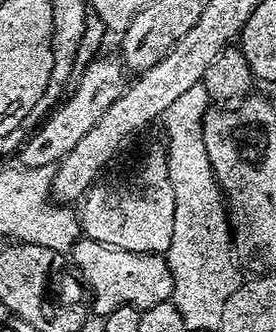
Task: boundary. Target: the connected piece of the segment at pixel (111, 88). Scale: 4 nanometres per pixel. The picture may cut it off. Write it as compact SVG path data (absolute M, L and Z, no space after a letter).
M103 59L92 61L90 67L86 67L79 83L38 127L29 132L27 141L18 150L19 164L23 168L48 169L55 166L76 146L78 139L82 139L82 135L86 135L86 131L90 131L90 127L98 123L98 119L110 107L110 103L114 103L114 99L118 99L118 95L122 95L126 88L125 70L121 62L116 61L103 61Z

